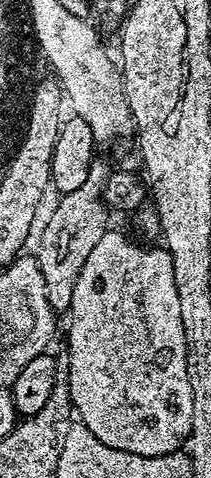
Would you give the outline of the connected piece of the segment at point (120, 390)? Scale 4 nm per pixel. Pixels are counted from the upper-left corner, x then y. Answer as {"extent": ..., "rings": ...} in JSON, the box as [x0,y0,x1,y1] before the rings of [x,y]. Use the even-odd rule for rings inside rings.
{"extent":[68,230,192,456],"rings":[[[108,230],[100,243],[88,254],[88,262],[84,262],[84,270],[80,270],[80,278],[76,278],[76,290],[72,290],[72,302],[68,309],[70,316],[70,393],[74,403],[77,419],[104,442],[104,446],[112,446],[112,450],[124,450],[128,454],[140,456],[163,456],[169,452],[179,451],[189,441],[192,430],[192,386],[188,383],[188,358],[184,340],[184,322],[180,318],[180,294],[176,292],[176,274],[170,253],[165,247],[141,248],[133,244],[122,232]]]}

